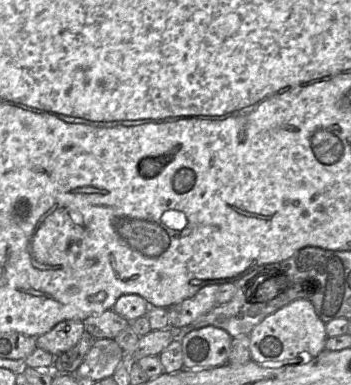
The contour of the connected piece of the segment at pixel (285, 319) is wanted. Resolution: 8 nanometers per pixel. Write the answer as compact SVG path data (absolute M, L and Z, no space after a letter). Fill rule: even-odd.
M297 299L267 316L250 333L251 360L271 367L300 365L310 362L324 349L327 339L326 323L316 314L313 304Z

